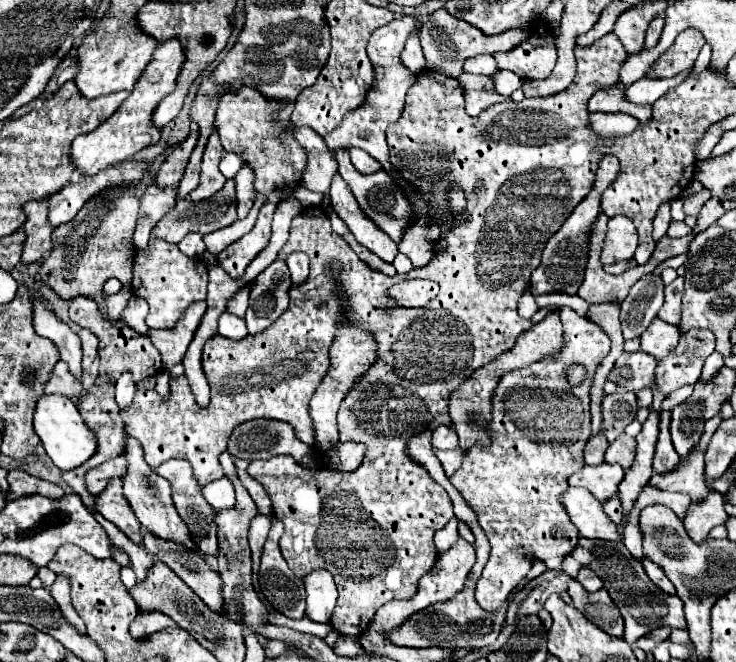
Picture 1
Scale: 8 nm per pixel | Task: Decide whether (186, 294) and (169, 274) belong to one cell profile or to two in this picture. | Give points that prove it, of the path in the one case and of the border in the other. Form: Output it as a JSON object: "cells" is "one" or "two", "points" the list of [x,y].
{"cells":"one","points":[[175,284]]}

